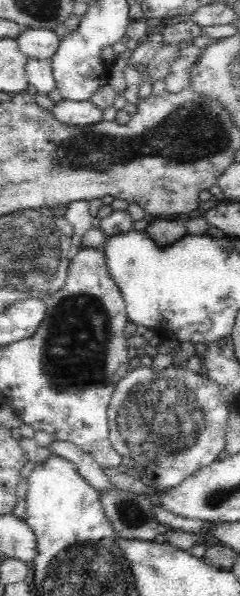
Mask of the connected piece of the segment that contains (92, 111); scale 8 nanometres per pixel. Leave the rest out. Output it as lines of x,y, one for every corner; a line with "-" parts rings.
62,99
54,103
50,113
59,122
68,125
88,125
101,121
102,110
97,108
90,100
75,102

